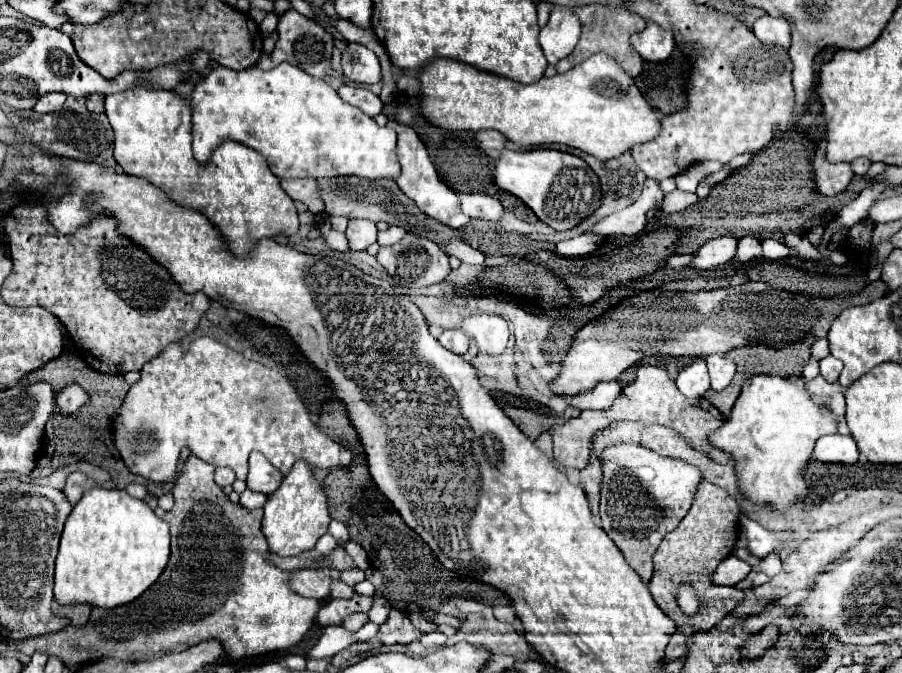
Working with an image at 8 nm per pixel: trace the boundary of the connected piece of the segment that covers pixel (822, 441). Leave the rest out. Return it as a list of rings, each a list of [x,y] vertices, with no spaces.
[[[824,435],[816,441],[814,459],[822,463],[856,463],[858,461],[858,447],[852,435]]]

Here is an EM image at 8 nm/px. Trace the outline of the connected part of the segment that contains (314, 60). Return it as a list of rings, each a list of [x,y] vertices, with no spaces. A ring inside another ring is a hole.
[[[294,9],[284,11],[278,17],[278,29],[276,31],[278,31],[276,47],[270,53],[270,57],[262,57],[260,59],[258,67],[268,69],[268,67],[274,67],[274,65],[286,61],[286,63],[292,63],[292,65],[300,67],[308,75],[314,75],[314,77],[328,75],[328,71],[330,71],[330,57],[332,57],[332,49],[334,49],[334,39],[332,39],[330,33],[326,33],[318,23],[306,19],[304,15],[300,15]]]

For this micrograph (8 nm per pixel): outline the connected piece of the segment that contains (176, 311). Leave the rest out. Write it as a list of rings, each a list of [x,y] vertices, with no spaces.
[[[42,203],[18,205],[6,219],[6,235],[14,267],[2,283],[4,303],[12,307],[36,305],[52,311],[64,323],[82,359],[100,373],[124,375],[128,371],[140,371],[146,361],[158,357],[168,345],[180,343],[190,335],[210,307],[210,299],[204,293],[184,293],[162,265],[152,261],[152,257],[132,245],[132,241],[120,237],[112,217],[98,215],[74,235],[60,235],[52,229]]]

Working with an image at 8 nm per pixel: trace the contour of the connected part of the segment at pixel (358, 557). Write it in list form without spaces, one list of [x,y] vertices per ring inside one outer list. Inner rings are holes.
[[[348,541],[348,543],[342,545],[342,549],[344,549],[352,559],[354,559],[354,563],[358,565],[358,569],[362,569],[362,571],[368,569],[368,557],[366,557],[366,551],[364,551],[358,543]]]

